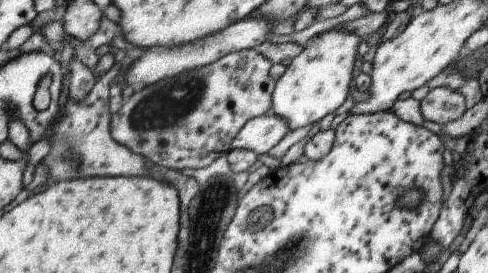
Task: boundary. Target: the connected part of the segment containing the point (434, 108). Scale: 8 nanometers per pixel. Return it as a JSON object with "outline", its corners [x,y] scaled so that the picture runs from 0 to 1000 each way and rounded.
{"outline":[[[914,315],[881,326],[863,366],[861,410],[869,436],[906,458],[939,440],[955,407],[951,352]]]}

